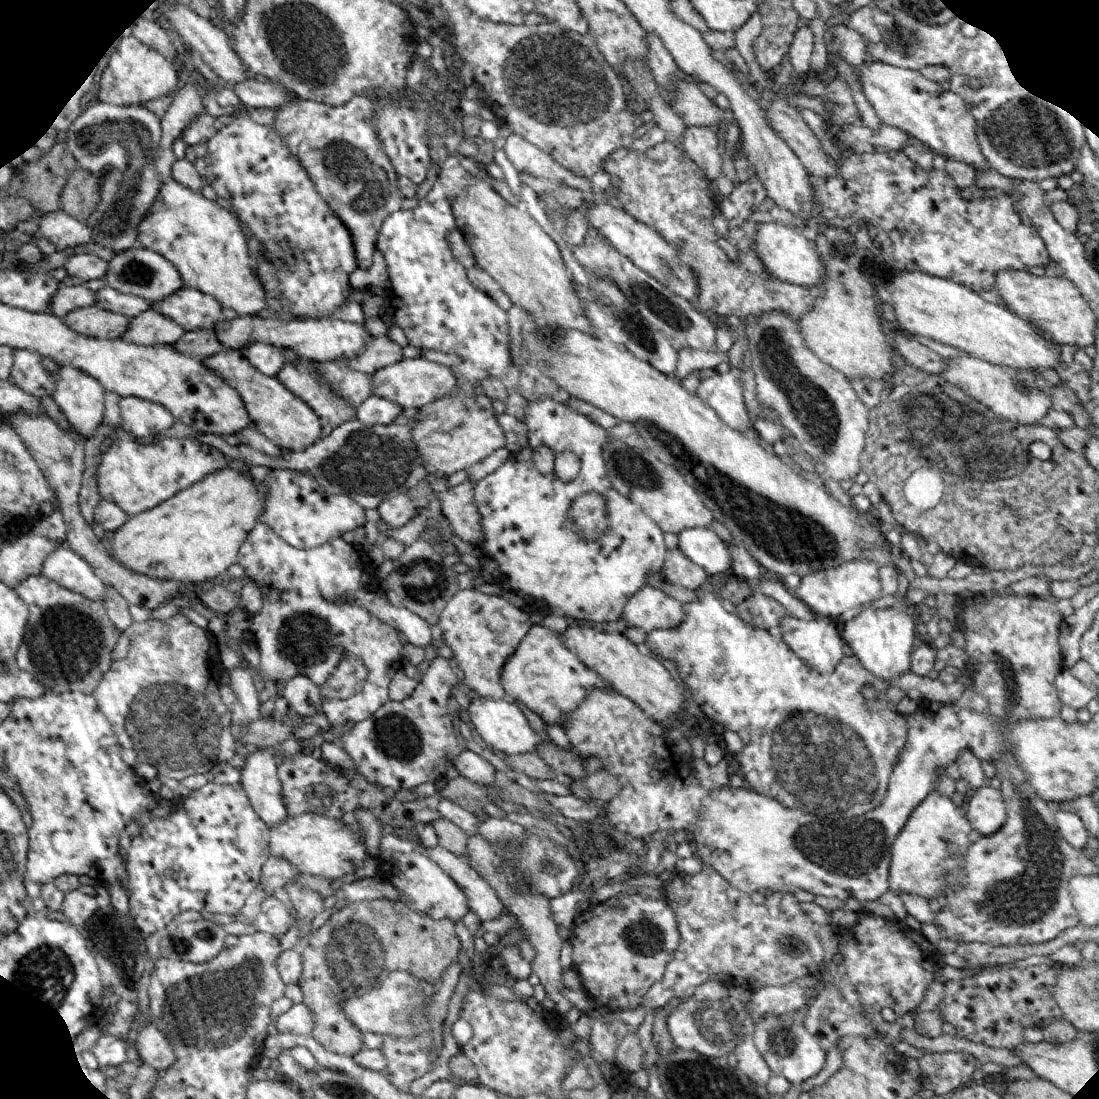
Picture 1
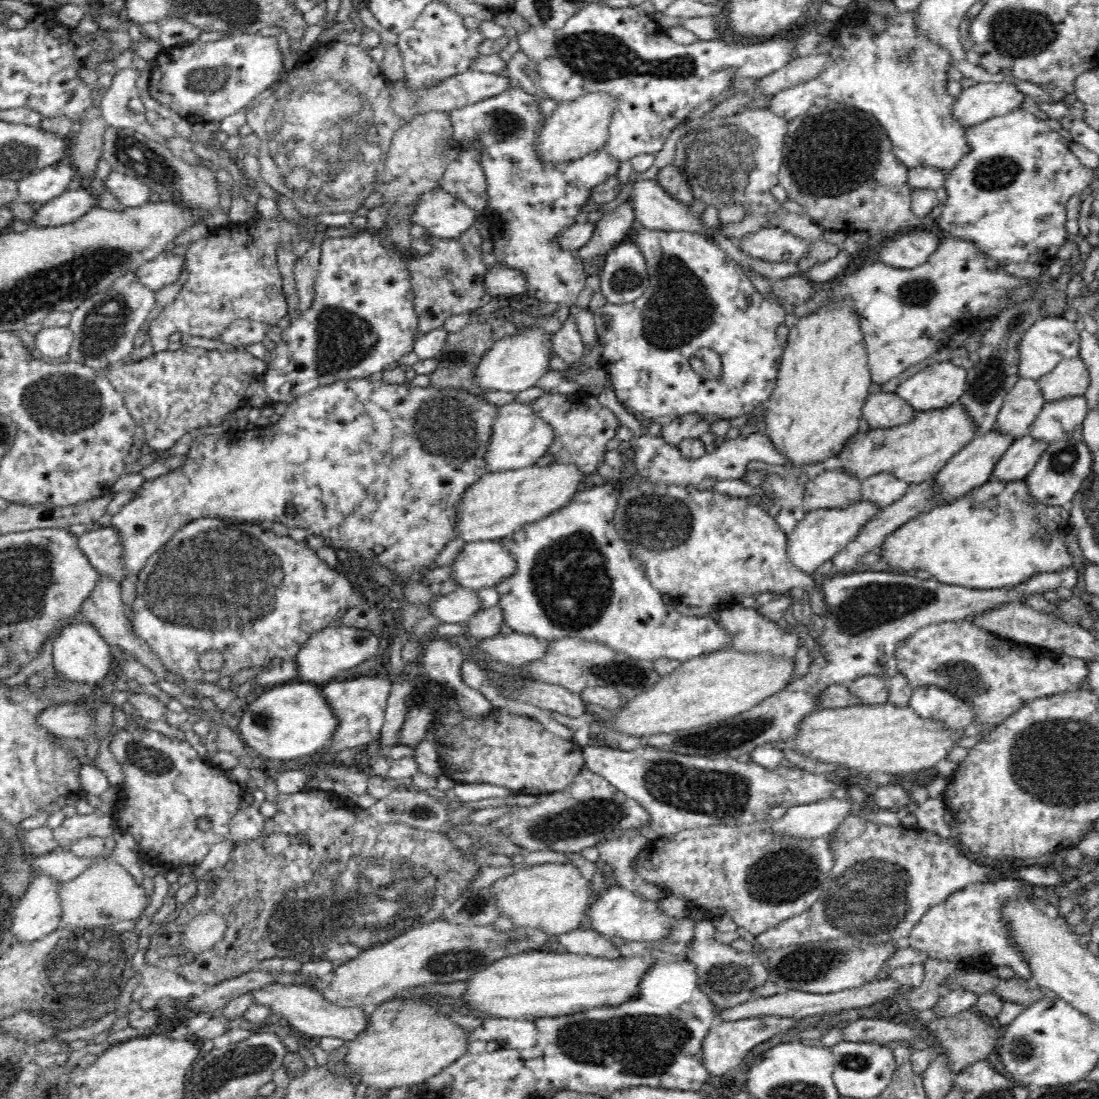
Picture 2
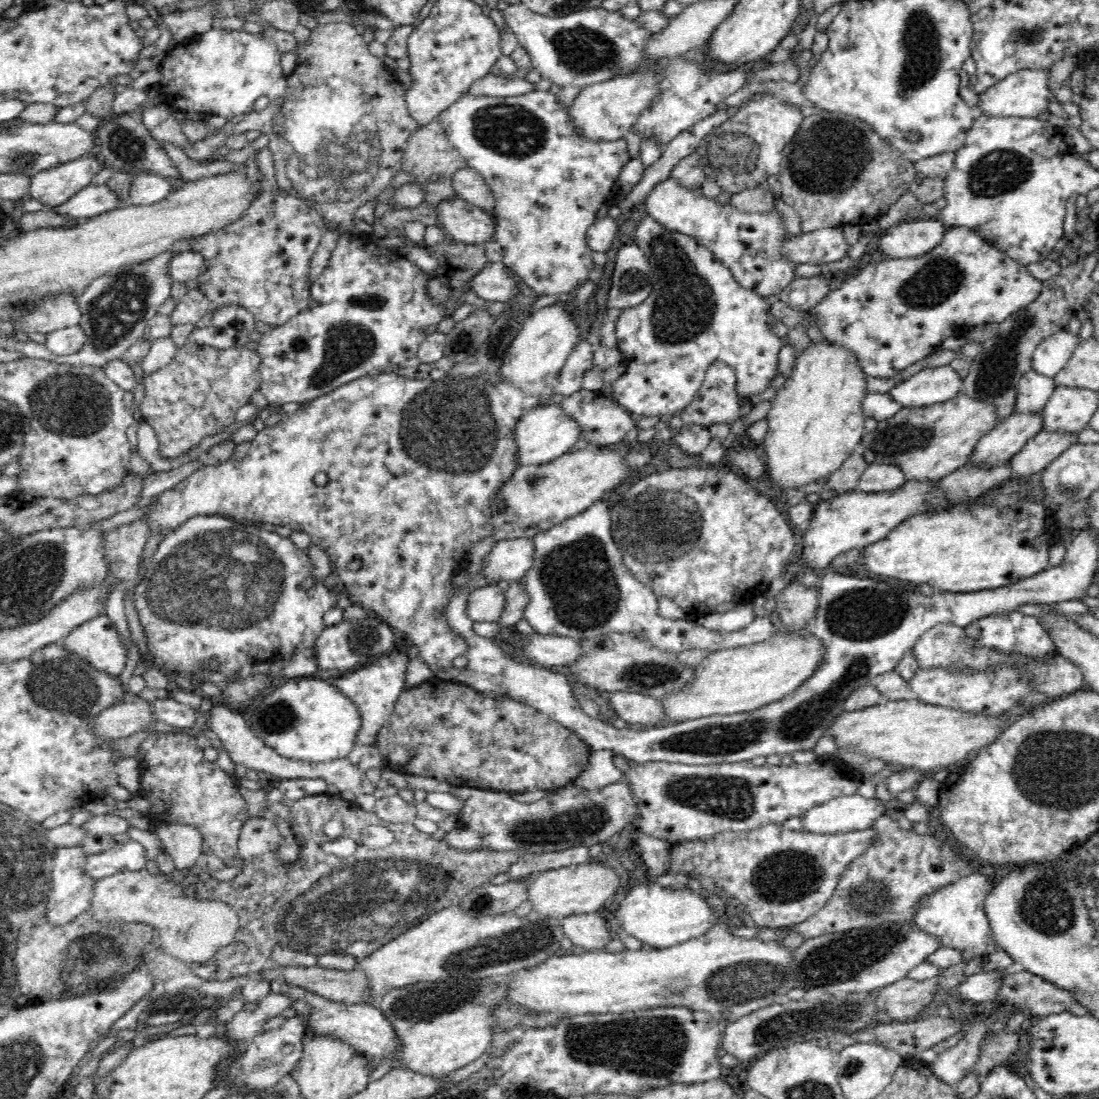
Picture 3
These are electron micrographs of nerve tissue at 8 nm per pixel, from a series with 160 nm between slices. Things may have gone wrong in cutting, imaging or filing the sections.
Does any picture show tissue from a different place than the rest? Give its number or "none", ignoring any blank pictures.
none

